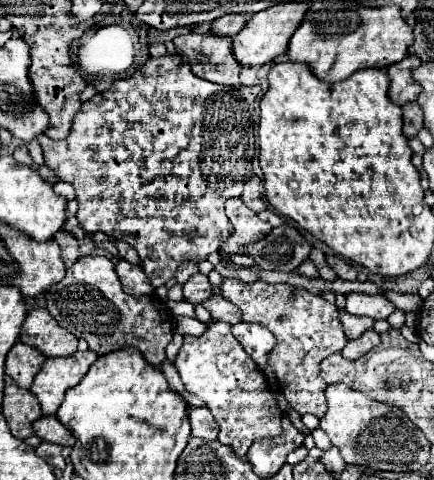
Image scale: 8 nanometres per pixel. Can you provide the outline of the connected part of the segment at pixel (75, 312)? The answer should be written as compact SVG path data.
M80 257L66 271L66 277L46 291L46 303L58 325L78 339L86 339L88 347L98 355L134 347L148 363L152 363L152 367L158 367L166 359L164 349L174 335L174 321L168 315L166 305L156 295L126 295L116 275L114 263L108 257Z

